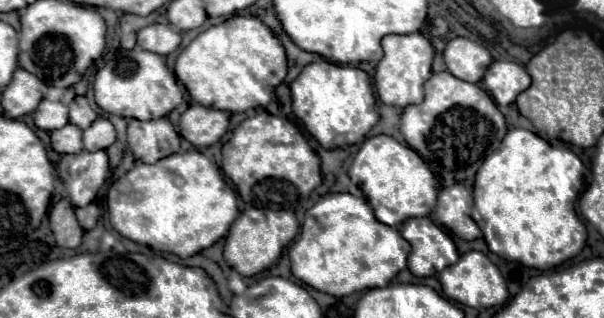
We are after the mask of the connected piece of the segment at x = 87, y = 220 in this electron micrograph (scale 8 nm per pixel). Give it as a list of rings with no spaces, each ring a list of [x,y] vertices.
[[[90,203],[90,205],[82,207],[82,209],[76,209],[78,223],[80,223],[84,229],[92,229],[92,227],[96,225],[96,221],[98,221],[98,215],[100,215],[100,211],[98,211],[96,203]]]

